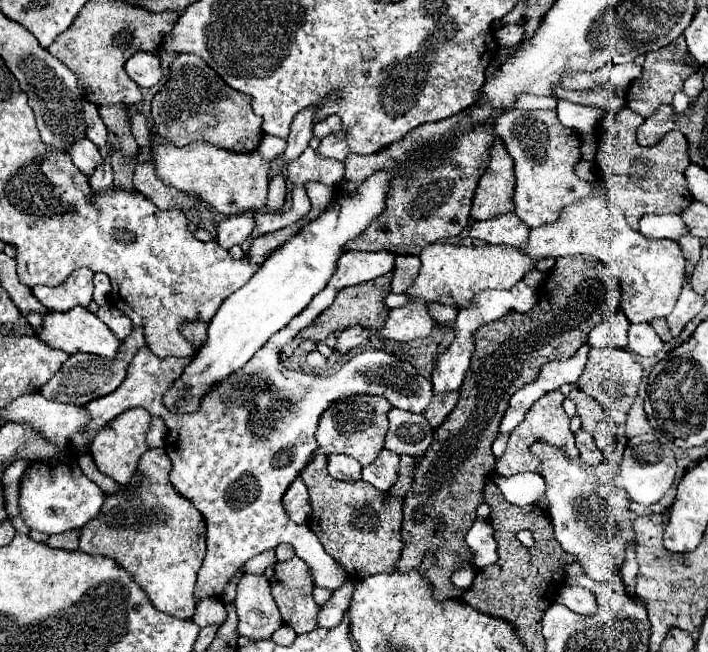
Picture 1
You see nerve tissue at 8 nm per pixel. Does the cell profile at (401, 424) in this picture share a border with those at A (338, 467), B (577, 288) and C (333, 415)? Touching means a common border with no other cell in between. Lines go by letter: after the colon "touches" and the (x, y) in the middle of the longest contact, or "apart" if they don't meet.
A: apart
B: touches (428, 446)
C: touches (387, 428)

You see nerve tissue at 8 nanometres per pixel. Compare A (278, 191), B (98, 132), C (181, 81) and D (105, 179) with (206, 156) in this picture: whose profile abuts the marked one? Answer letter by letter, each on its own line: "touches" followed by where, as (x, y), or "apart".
A: touches (266, 194)
B: apart
C: touches (213, 144)
D: apart

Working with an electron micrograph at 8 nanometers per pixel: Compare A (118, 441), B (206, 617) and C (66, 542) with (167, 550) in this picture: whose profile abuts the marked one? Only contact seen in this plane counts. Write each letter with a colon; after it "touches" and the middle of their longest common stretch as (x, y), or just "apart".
A: touches (139, 458)
B: touches (195, 609)
C: touches (78, 539)

